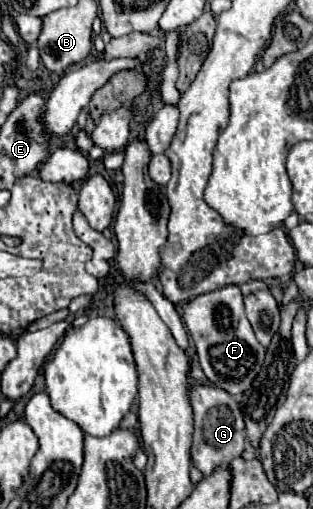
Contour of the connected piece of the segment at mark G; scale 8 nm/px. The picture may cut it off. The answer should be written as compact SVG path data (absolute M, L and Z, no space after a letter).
M197 384L189 392L193 414L195 414L195 432L193 432L193 448L191 460L203 476L213 474L217 468L227 466L233 458L241 456L245 450L245 422L239 410L239 404L229 392L217 386Z

